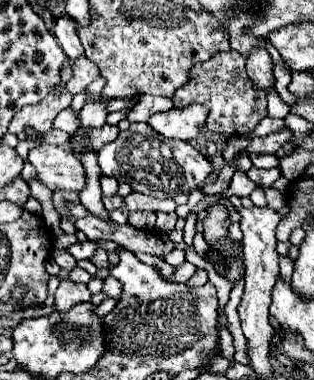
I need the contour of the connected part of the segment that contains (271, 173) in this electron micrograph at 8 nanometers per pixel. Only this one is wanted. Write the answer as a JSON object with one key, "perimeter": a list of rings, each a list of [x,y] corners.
{"perimeter":[[[250,168],[248,172],[248,178],[258,184],[258,186],[270,186],[274,180],[280,178],[280,170],[278,168],[270,168],[270,170],[262,170],[262,168]]]}

